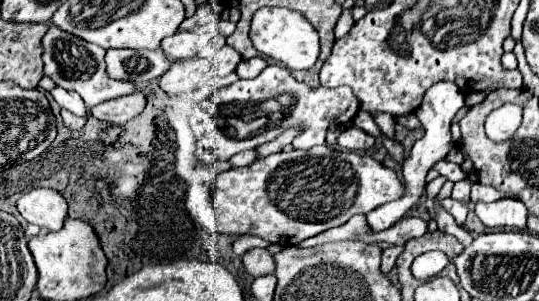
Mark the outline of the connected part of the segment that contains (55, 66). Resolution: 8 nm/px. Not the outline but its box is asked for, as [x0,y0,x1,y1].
[42,22,136,108]

